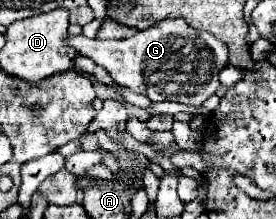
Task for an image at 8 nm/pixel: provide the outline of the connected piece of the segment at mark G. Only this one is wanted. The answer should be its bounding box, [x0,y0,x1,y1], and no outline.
[69,18,227,106]

